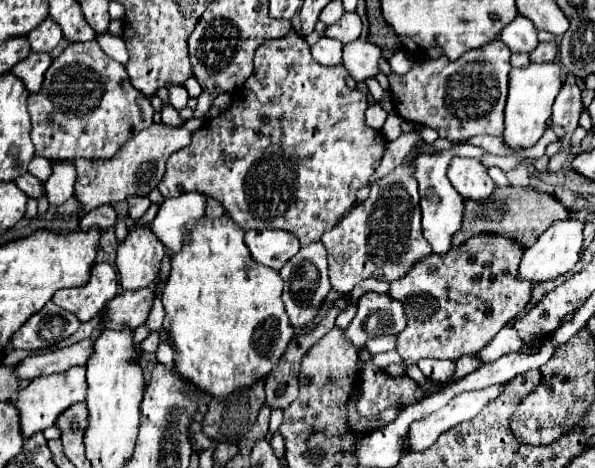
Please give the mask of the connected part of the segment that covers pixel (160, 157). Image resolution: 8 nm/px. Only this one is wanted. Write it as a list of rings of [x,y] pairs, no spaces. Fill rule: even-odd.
[[[187,120],[181,128],[171,128],[167,124],[153,124],[143,132],[135,134],[131,140],[123,144],[123,148],[109,160],[87,160],[87,158],[71,158],[77,180],[75,180],[75,198],[81,204],[83,212],[91,212],[103,204],[123,202],[129,196],[149,196],[153,188],[157,188],[159,180],[165,172],[165,162],[171,154],[179,152],[191,142],[191,134],[203,124],[203,120]]]

